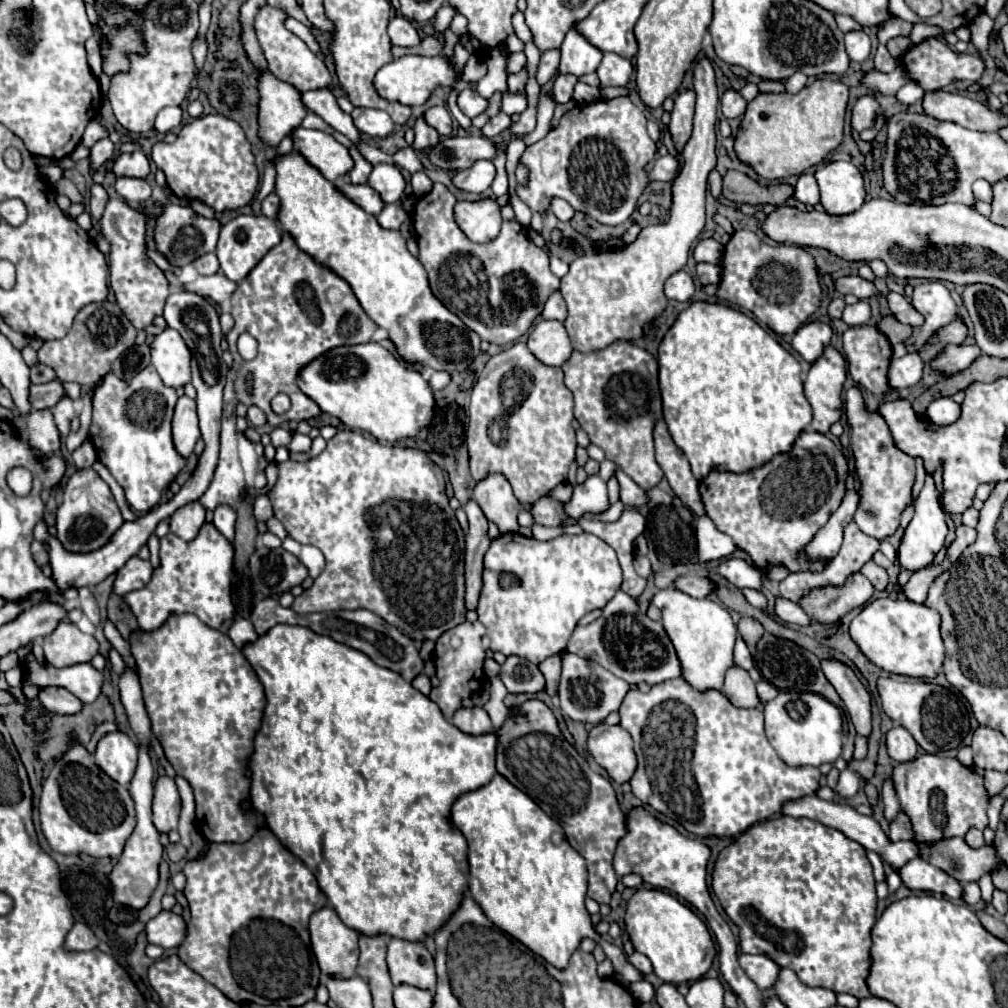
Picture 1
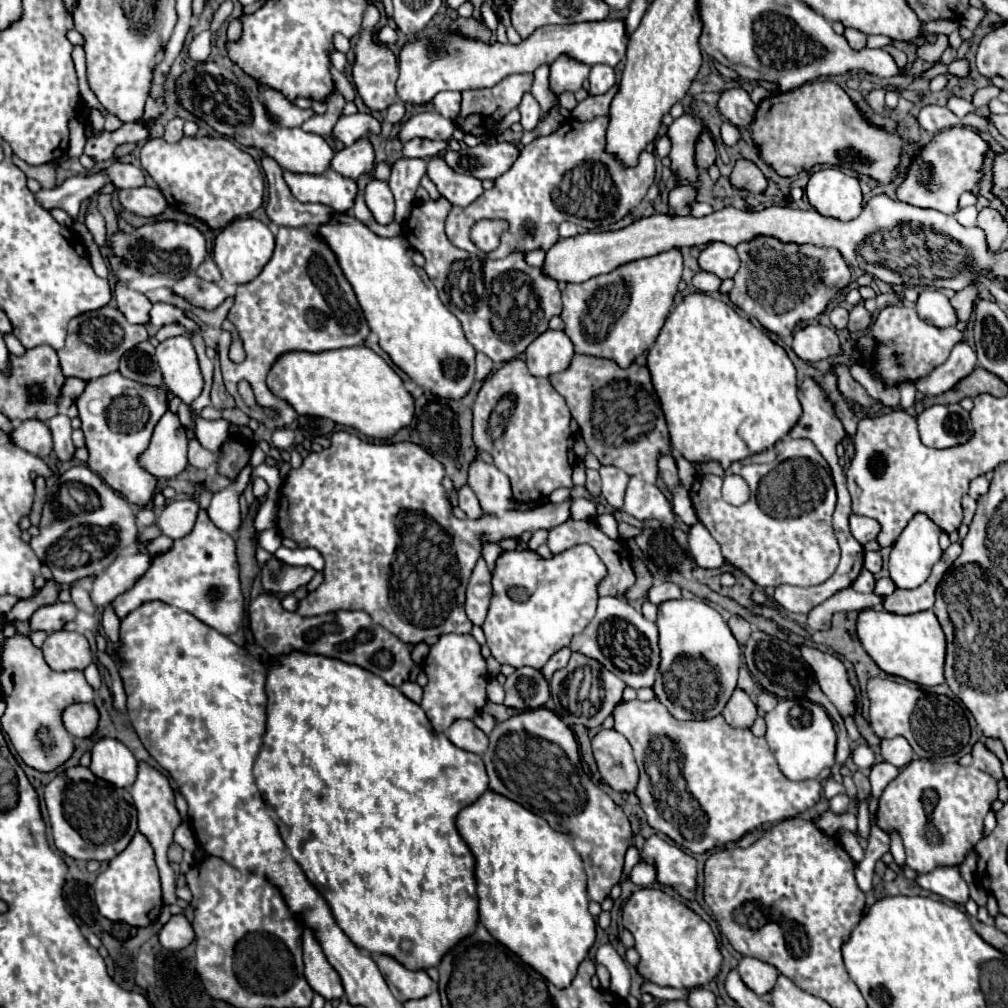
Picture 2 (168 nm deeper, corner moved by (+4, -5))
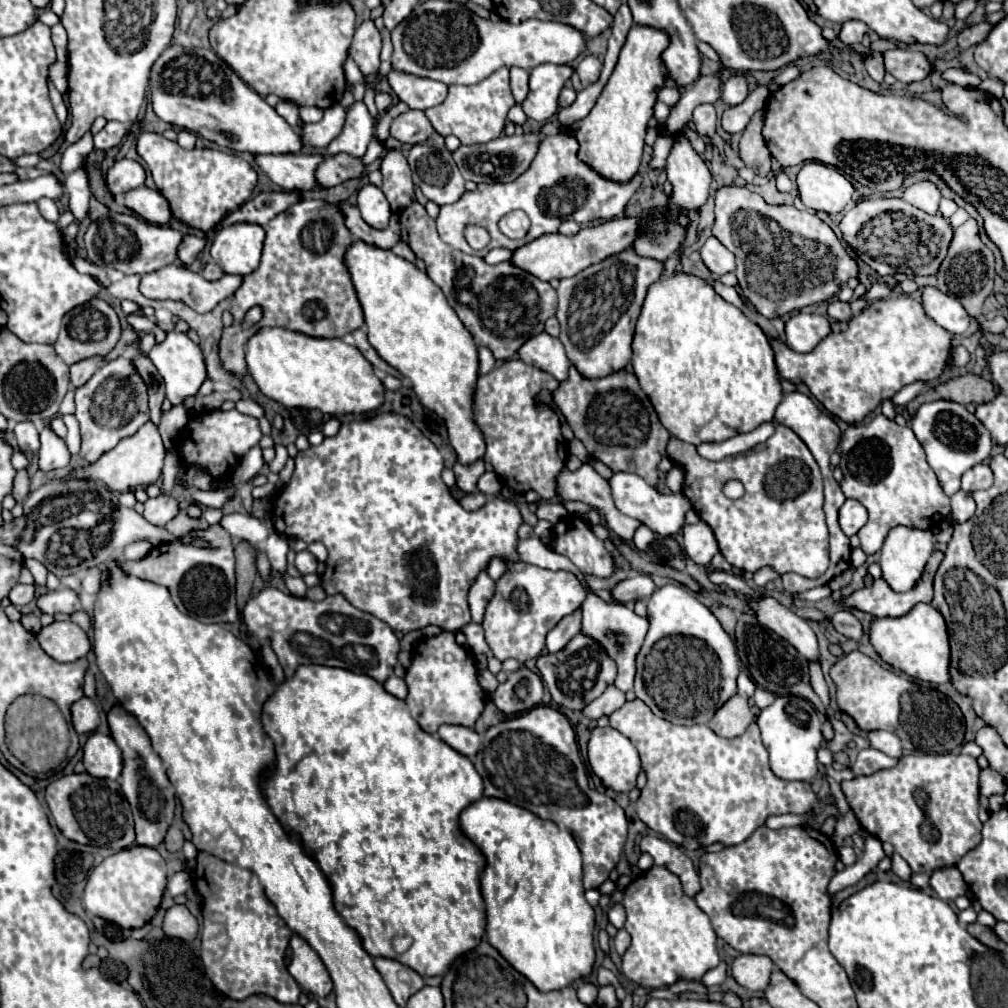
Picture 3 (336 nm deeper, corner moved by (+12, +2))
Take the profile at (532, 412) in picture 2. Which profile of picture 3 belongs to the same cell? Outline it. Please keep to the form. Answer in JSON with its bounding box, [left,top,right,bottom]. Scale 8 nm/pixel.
[475,360,567,502]

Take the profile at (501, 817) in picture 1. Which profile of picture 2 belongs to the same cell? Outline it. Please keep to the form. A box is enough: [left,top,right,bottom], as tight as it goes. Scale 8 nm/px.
[457,789,595,987]

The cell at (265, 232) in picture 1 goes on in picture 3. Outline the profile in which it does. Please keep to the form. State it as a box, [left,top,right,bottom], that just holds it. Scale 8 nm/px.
[211,224,265,274]

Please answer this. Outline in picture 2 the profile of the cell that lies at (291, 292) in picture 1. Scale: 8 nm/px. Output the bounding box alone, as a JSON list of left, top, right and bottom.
[219,227,369,429]

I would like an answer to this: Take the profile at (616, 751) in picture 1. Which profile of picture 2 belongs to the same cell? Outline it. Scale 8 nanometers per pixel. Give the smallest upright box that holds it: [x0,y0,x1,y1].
[593,729,639,793]

